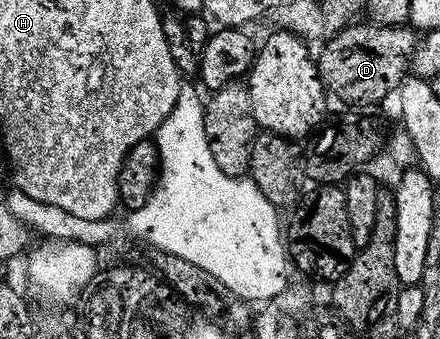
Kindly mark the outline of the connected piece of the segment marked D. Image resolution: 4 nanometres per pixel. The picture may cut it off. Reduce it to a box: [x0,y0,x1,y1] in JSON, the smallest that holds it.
[316,20,420,106]

